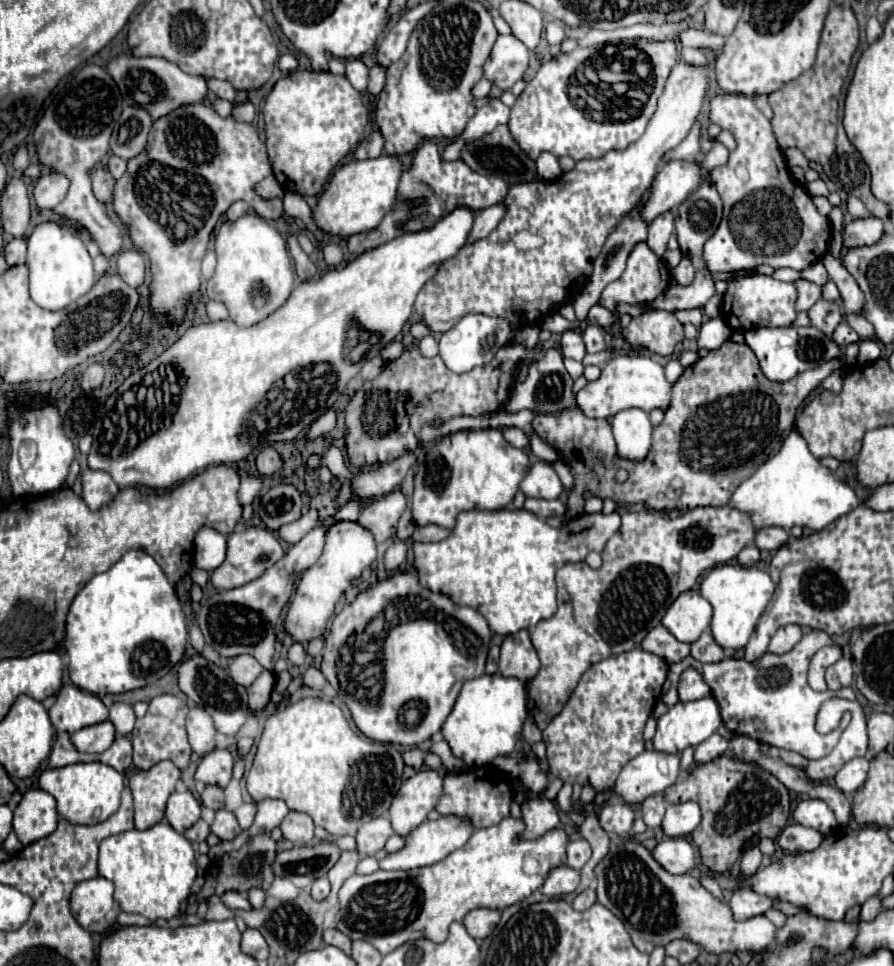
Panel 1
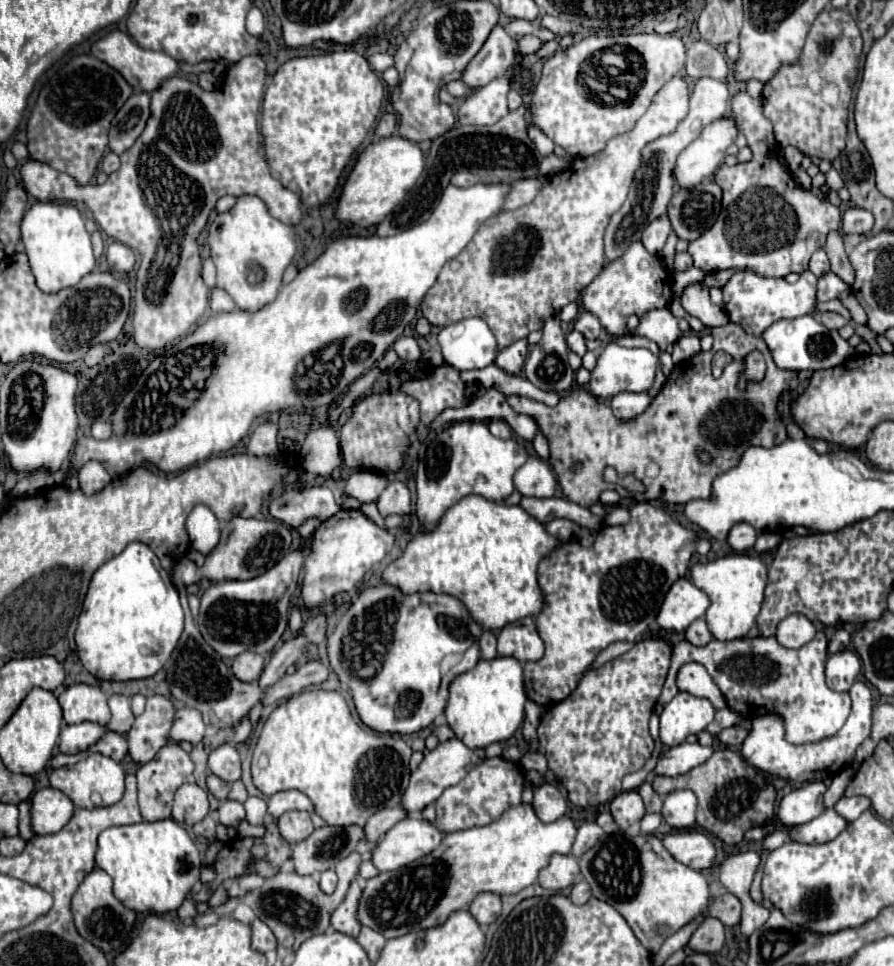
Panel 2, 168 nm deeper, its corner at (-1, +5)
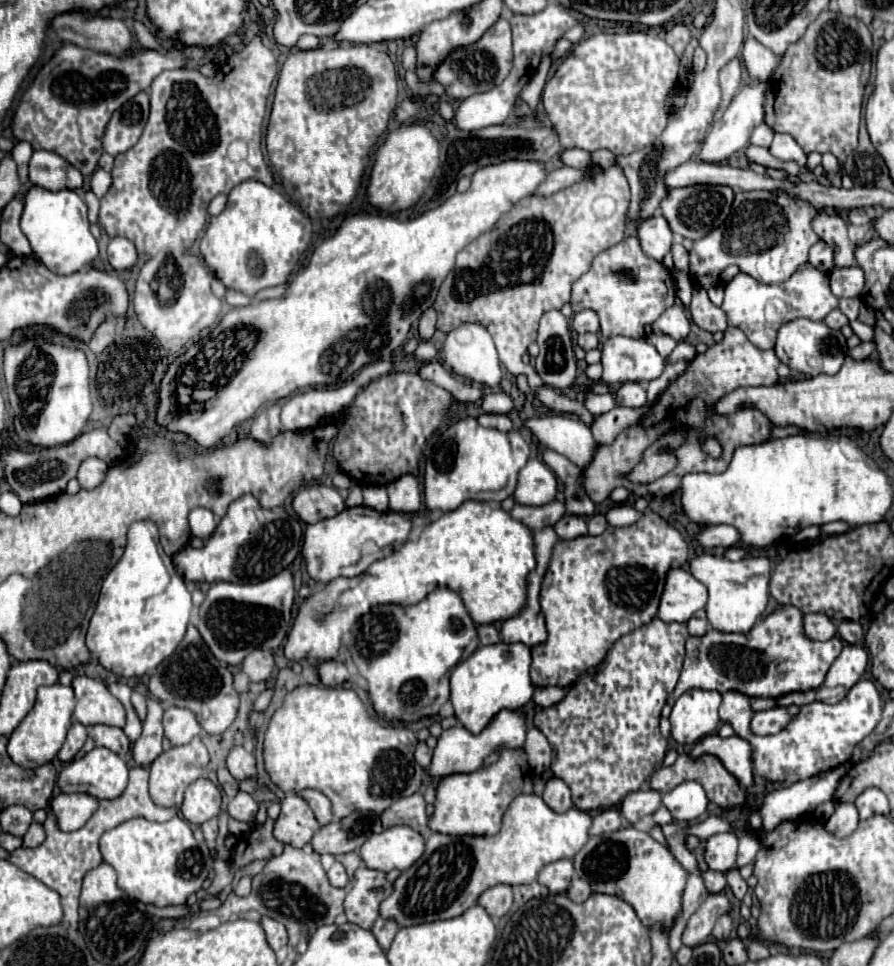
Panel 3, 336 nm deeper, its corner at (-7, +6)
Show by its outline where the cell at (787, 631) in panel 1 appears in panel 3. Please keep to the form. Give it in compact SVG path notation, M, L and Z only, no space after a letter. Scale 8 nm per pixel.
M806 614L804 630L814 640L830 640L836 634L836 626L826 614Z

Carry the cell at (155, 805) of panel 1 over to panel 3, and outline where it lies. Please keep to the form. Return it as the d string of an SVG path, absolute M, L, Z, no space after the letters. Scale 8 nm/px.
M194 738L192 742L184 746L174 746L168 752L162 752L150 766L150 796L154 804L158 806L174 806L180 808L184 790L198 778L206 776L206 766L208 766L208 750L202 744L200 738Z

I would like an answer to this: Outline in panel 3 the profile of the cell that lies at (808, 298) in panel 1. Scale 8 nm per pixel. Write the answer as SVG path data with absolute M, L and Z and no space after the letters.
M860 266L850 268L834 268L830 272L830 286L832 294L838 298L856 298L862 294L864 288L864 274Z

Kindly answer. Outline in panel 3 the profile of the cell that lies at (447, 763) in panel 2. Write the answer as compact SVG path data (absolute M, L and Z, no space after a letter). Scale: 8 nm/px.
M500 710L492 718L492 722L478 734L472 734L462 724L456 724L454 728L444 730L442 736L438 738L430 764L430 776L442 778L446 774L456 774L456 772L474 772L482 766L482 760L490 752L524 746L524 736L526 736L526 714L522 710Z

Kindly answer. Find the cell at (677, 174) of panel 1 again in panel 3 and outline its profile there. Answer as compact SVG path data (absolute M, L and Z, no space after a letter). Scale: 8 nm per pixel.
M752 82L752 84L746 84L740 88L740 92L734 96L730 106L726 108L724 116L708 132L708 136L702 144L702 150L698 154L698 158L702 162L722 162L728 156L732 156L734 152L748 146L752 130L764 122L764 98L766 98L768 88L770 88L768 82Z

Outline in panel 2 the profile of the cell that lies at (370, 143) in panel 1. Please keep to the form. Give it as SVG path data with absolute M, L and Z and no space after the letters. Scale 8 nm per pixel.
M384 113L374 129L374 135L376 137L392 137L394 133L396 133L396 117L392 113Z

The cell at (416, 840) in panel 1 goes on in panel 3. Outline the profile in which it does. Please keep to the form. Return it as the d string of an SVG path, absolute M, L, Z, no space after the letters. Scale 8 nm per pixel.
M394 826L386 828L380 834L372 834L360 846L362 864L370 870L390 872L390 870L408 870L424 852L424 838L408 828Z

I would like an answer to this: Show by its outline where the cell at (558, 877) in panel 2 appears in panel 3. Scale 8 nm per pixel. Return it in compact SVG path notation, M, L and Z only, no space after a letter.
M558 860L548 866L544 866L538 874L538 882L546 886L552 894L564 894L566 886L570 884L570 878L574 874L574 866L570 860Z

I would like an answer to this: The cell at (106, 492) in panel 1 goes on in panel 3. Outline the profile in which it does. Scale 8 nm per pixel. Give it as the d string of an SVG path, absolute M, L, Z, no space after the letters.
M86 458L80 464L76 478L78 478L82 488L92 490L98 484L102 484L102 478L106 476L106 470L108 470L108 464L104 460L100 460L100 458Z

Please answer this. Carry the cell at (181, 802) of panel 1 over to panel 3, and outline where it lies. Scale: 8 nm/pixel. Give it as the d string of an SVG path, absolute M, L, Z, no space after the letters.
M206 778L192 782L186 788L186 796L182 802L182 816L192 824L204 824L210 818L220 814L220 790Z

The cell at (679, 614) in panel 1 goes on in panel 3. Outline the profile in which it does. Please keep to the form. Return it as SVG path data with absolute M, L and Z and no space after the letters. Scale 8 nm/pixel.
M672 568L666 574L664 592L660 598L658 618L664 622L688 622L690 616L704 608L708 590L688 570Z

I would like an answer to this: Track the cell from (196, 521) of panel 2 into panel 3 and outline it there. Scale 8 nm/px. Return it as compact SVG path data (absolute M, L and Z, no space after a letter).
M196 508L190 512L190 530L194 536L206 540L216 528L216 520L214 514L206 508Z

